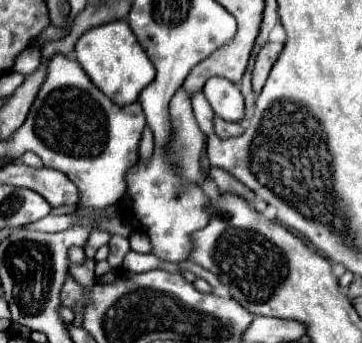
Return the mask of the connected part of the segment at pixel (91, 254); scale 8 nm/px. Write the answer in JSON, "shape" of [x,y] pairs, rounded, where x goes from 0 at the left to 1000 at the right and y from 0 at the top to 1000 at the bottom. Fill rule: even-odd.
{"shape":[[[262,671],[262,676],[251,676],[246,682],[246,700],[240,700],[240,711],[235,711],[235,735],[240,735],[240,752],[262,752],[262,735],[268,735],[268,723],[273,717],[285,717],[285,711],[301,711],[301,700],[307,700],[307,682],[301,676],[273,676],[273,671]]]}

